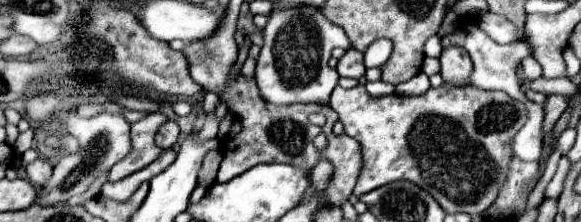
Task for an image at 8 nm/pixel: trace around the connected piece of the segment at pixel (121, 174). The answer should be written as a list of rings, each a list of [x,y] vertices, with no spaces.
[[[160,112],[149,113],[140,122],[132,124],[132,150],[114,164],[114,168],[110,170],[108,180],[120,180],[126,178],[138,170],[142,170],[144,166],[152,164],[154,160],[158,160],[158,156],[162,156],[162,148],[158,148],[155,142],[155,135],[158,128],[168,121],[168,118]]]

